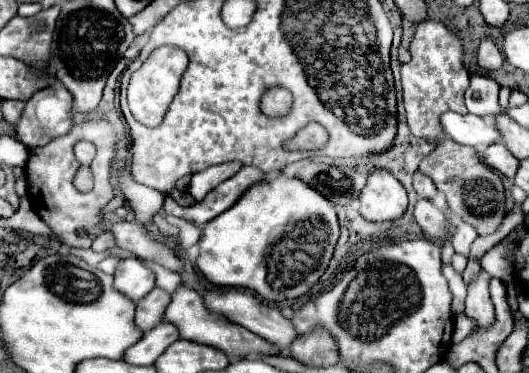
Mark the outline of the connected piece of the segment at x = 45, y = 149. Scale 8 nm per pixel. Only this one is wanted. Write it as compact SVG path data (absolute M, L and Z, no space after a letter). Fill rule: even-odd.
M94 120L84 122L80 126L74 126L68 134L54 138L46 146L40 146L40 150L30 150L30 160L26 162L26 174L30 180L30 202L36 214L50 226L50 230L70 248L91 248L91 240L86 240L76 232L80 228L90 228L100 222L100 208L104 208L112 198L112 184L110 184L110 166L114 162L114 148L116 148L116 134L112 126L106 120ZM86 140L96 146L96 156L90 164L94 174L94 188L86 194L78 192L72 184L72 178L76 170L80 168L76 156L74 156L74 144Z

